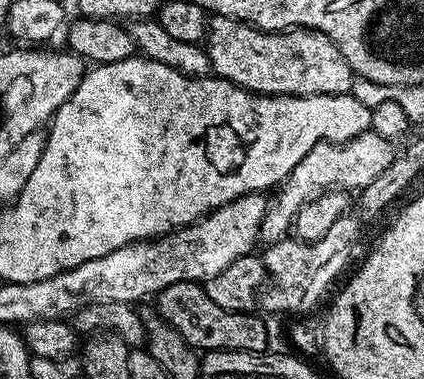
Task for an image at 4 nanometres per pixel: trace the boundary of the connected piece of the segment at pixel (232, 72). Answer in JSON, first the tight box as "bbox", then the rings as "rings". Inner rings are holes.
{"bbox":[204,16,356,97],"rings":[[[211,16],[204,38],[206,54],[210,56],[210,68],[213,76],[222,77],[253,93],[266,93],[270,97],[307,97],[308,95],[340,95],[351,92],[356,75],[350,64],[340,55],[337,45],[328,39],[328,35],[316,33],[312,29],[291,29],[284,33],[264,33],[237,21],[231,17]]]}

